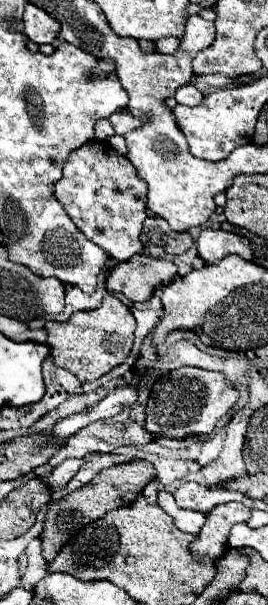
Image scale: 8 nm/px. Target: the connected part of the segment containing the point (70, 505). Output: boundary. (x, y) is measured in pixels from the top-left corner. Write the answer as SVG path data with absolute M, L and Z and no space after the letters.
M132 460L132 462L126 462L126 464L118 464L118 466L112 466L112 468L106 468L100 472L100 482L98 484L88 484L68 496L64 496L62 500L50 504L48 512L46 512L46 520L44 520L44 530L40 534L40 540L42 540L42 556L46 562L52 562L54 556L60 552L60 548L64 546L68 534L70 534L70 528L80 528L84 524L90 524L94 522L96 518L104 516L106 512L114 510L114 508L120 508L120 506L126 506L126 504L132 504L134 502L134 496L142 492L142 488L156 478L156 470L150 462L146 460Z

